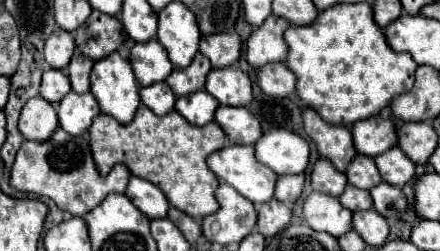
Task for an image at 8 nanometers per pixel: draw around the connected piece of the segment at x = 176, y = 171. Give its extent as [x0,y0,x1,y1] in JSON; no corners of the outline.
[89,105,225,219]

